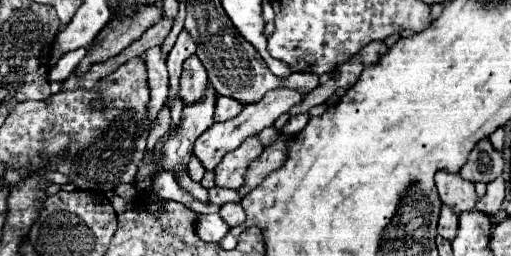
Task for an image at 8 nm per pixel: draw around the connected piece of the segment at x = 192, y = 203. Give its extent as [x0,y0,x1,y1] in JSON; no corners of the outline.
[154,172,198,212]

